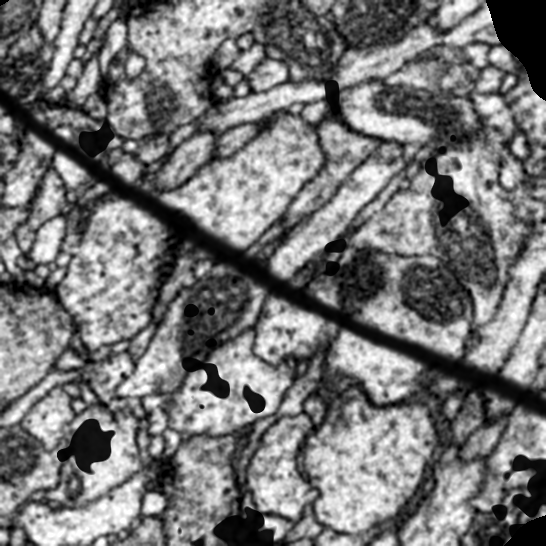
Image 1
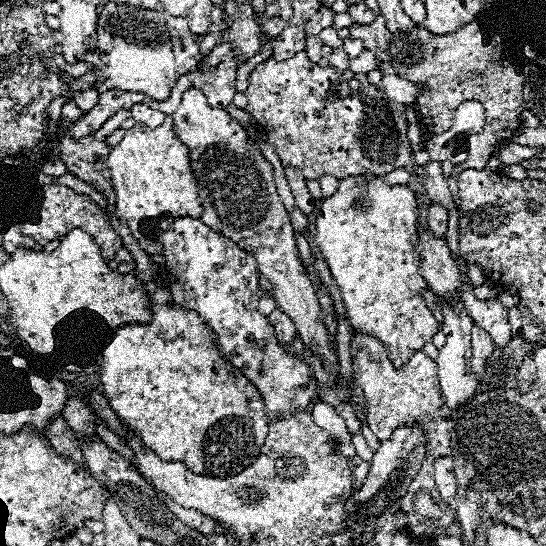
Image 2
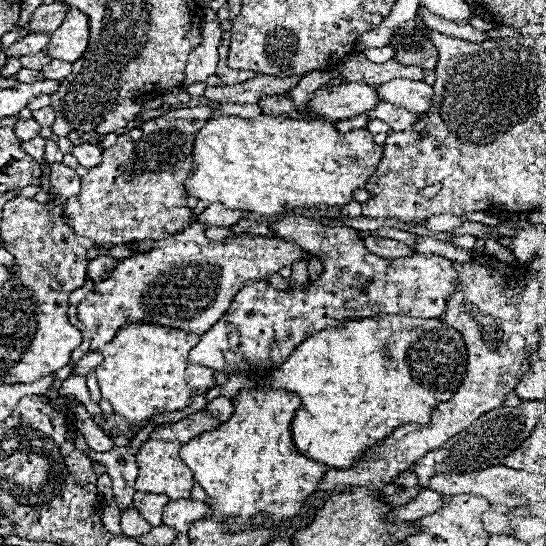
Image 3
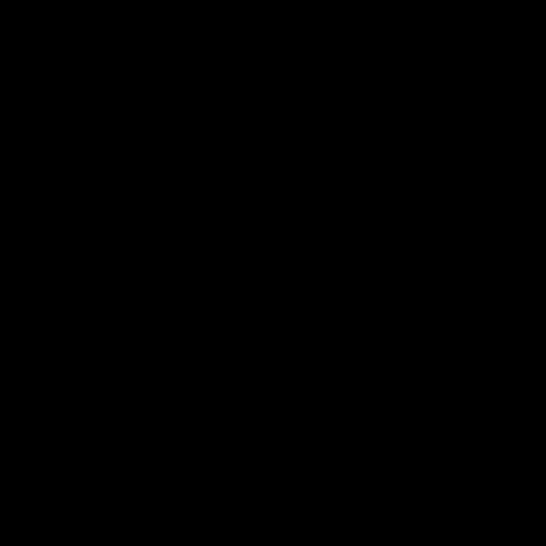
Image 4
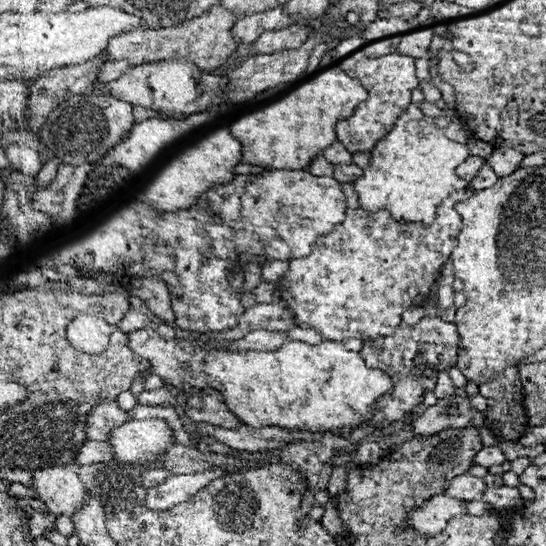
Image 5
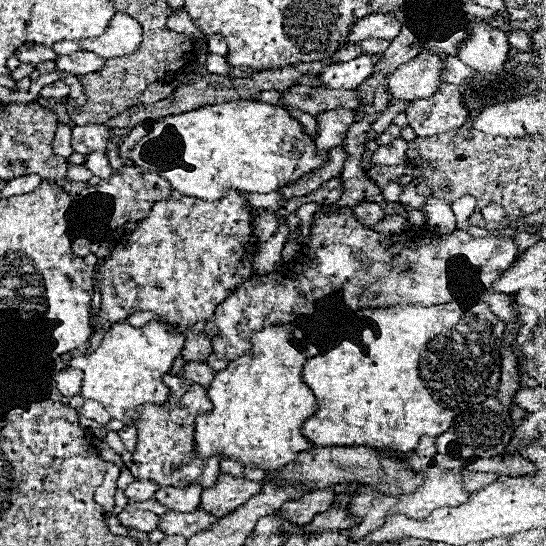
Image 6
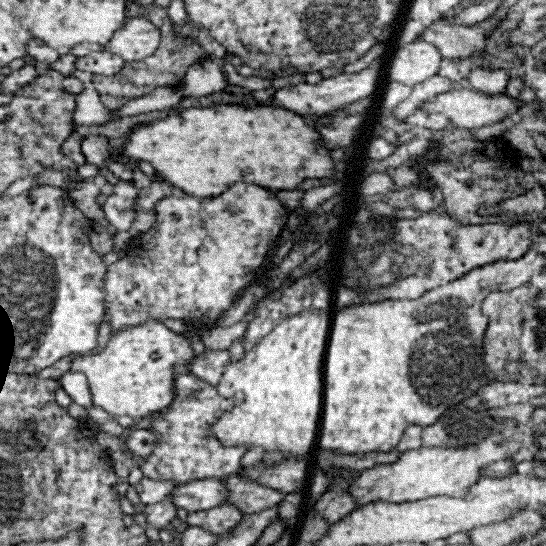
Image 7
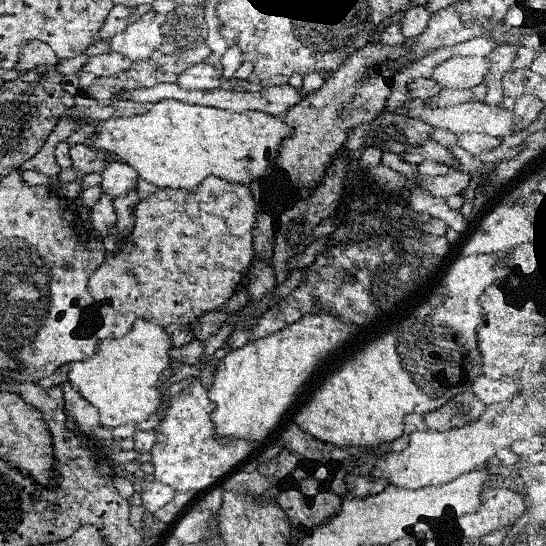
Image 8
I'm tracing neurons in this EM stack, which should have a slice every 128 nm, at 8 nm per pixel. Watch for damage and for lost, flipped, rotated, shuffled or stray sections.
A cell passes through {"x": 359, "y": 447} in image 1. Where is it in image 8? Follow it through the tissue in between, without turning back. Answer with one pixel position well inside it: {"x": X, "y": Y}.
{"x": 276, "y": 393}

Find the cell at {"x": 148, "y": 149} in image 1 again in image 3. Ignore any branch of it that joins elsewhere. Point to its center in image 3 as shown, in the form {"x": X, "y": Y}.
{"x": 280, "y": 105}

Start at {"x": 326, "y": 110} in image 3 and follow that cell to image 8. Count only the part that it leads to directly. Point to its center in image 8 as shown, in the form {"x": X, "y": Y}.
{"x": 462, "y": 73}

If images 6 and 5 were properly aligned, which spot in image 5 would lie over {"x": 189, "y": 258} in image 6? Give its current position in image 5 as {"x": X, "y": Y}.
{"x": 352, "y": 284}

